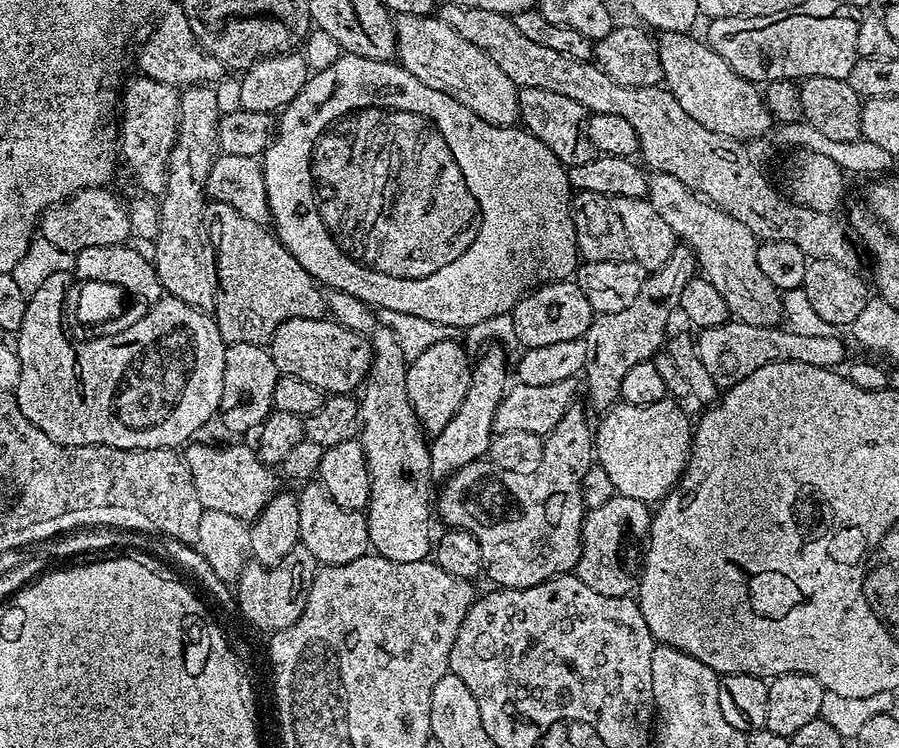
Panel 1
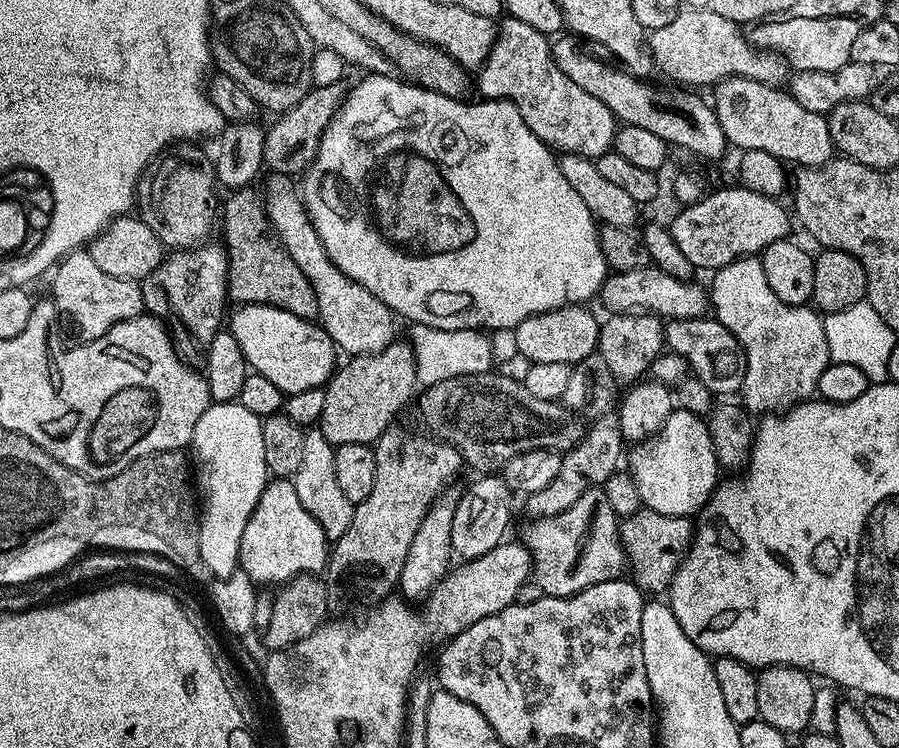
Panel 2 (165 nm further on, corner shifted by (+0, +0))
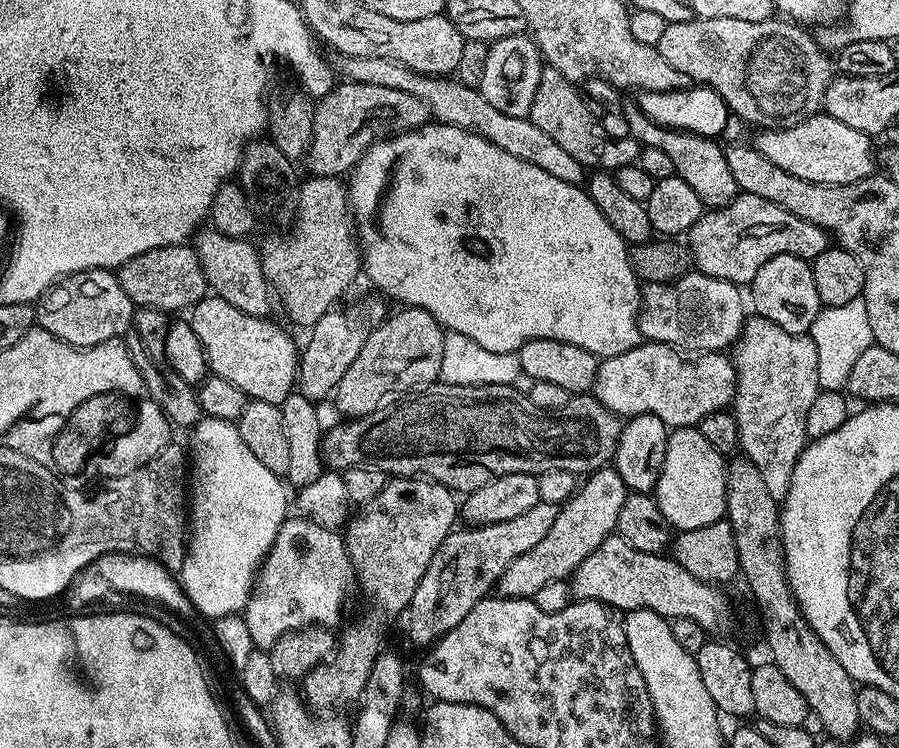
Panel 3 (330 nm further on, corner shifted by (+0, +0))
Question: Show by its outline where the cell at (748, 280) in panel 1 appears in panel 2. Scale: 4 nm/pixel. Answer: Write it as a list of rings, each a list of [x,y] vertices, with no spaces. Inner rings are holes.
[[[759,255],[744,256],[729,264],[720,264],[715,272],[716,277],[710,283],[710,304],[714,317],[737,339],[745,354],[742,389],[745,409],[753,414],[783,414],[803,404],[817,391],[819,378],[830,363],[824,316],[815,307],[782,302],[778,294],[770,290],[770,282],[766,282],[766,270],[762,270]]]

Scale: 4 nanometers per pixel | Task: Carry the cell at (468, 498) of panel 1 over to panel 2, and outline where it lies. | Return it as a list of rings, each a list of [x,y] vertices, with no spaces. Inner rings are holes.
[[[603,487],[588,488],[562,514],[536,518],[525,530],[522,542],[532,556],[534,584],[545,596],[573,596],[598,582],[619,580],[626,572],[620,520],[614,514]]]

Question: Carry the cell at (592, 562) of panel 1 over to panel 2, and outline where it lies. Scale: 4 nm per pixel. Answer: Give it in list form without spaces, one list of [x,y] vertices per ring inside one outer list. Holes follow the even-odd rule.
[[[643,506],[634,515],[620,520],[620,540],[624,544],[626,564],[630,572],[633,572],[631,575],[634,577],[634,583],[641,592],[667,593],[676,571],[680,569],[680,563],[684,561],[684,556],[692,545],[692,523],[689,517],[658,514]]]

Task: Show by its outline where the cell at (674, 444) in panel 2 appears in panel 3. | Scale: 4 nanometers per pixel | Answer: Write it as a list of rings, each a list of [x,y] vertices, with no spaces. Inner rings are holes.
[[[699,427],[674,428],[668,433],[666,462],[654,489],[656,504],[673,529],[685,532],[725,519],[728,511],[728,470],[725,457],[700,433]]]

